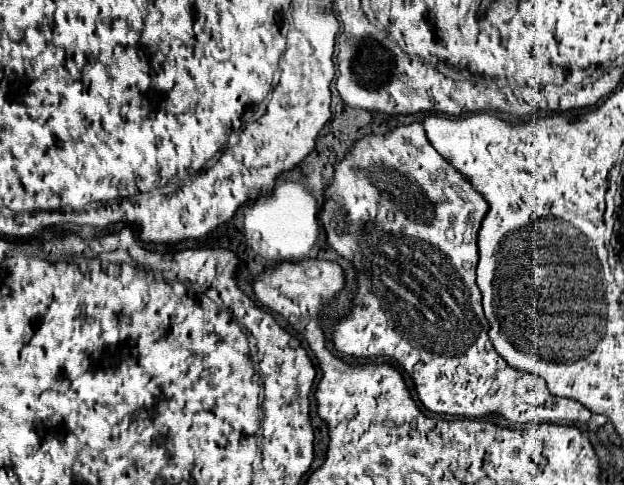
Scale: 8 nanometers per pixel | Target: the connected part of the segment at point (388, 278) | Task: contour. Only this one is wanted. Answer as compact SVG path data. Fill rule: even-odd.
M411 123L405 127L397 127L393 133L389 135L365 135L363 139L359 139L351 153L345 155L345 159L341 163L337 163L335 167L335 177L333 183L327 187L325 193L325 203L323 203L323 211L319 215L325 233L327 233L327 243L345 259L353 261L355 269L359 271L357 279L359 279L359 289L355 295L355 309L349 313L349 317L337 321L333 325L333 341L335 341L335 349L343 355L351 355L357 359L377 359L377 357L385 357L391 361L397 361L397 365L401 365L415 383L417 395L421 399L421 403L429 409L435 411L439 415L451 415L451 417L485 417L491 413L499 413L503 415L509 423L517 423L517 425L525 425L525 423L591 423L591 429L605 425L607 419L591 419L591 411L587 407L581 407L581 403L577 403L575 399L565 399L565 397L557 397L551 395L547 389L547 383L531 373L521 373L517 369L513 369L511 365L505 363L505 359L493 349L491 339L487 337L489 331L489 323L483 315L481 309L481 293L475 285L475 267L477 267L477 231L481 227L481 221L487 213L487 203L485 199L475 193L475 189L463 179L463 175L457 175L457 171L433 149L433 145L429 143L429 139L425 137L425 131L421 127L421 123Z

